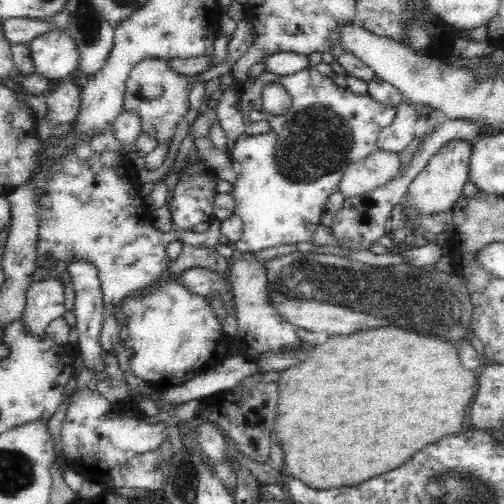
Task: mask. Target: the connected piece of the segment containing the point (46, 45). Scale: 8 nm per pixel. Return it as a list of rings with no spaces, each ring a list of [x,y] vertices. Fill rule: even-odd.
[[[48,31],[29,43],[34,73],[47,79],[64,78],[79,68],[79,54],[67,31]]]

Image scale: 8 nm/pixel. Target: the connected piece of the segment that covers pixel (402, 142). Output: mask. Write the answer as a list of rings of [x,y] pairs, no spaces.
[[[413,103],[398,104],[396,116],[392,124],[384,128],[377,138],[377,148],[384,152],[400,154],[414,140],[417,116],[417,106]]]

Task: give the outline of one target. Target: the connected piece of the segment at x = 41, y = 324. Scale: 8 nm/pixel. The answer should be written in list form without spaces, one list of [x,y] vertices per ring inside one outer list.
[[[35,278],[28,287],[20,319],[26,332],[33,335],[45,334],[49,323],[62,317],[65,311],[64,284],[60,278]]]

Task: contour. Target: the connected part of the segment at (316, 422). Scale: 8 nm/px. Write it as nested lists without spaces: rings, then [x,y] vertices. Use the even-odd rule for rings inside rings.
[[[372,328],[372,330],[362,329],[349,335],[329,336],[325,343],[315,345],[314,348],[302,356],[302,360],[296,363],[296,366],[282,371],[280,375],[278,406],[276,406],[270,438],[271,443],[280,443],[282,449],[284,449],[283,476],[297,478],[310,488],[326,490],[362,484],[362,480],[374,478],[378,474],[384,474],[388,470],[394,470],[394,468],[402,466],[406,460],[410,460],[410,456],[414,456],[424,446],[440,440],[446,434],[458,434],[462,430],[466,406],[472,400],[478,386],[474,379],[475,376],[475,372],[466,374],[466,370],[464,370],[464,366],[462,366],[462,362],[458,358],[456,346],[450,344],[450,342],[444,342],[444,340],[440,340],[436,336],[414,336],[414,334],[410,336],[410,334],[402,334],[402,332],[394,330],[394,328],[390,328],[388,332],[382,332],[382,330],[376,332]]]

